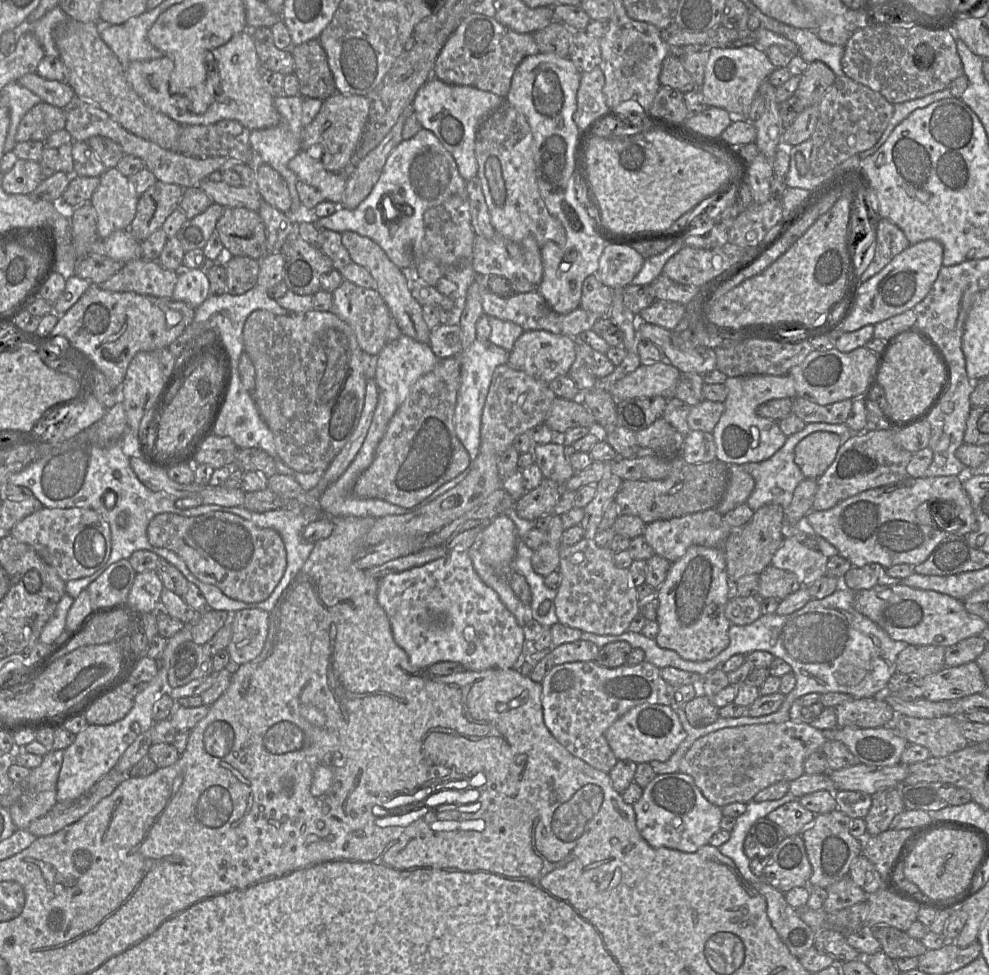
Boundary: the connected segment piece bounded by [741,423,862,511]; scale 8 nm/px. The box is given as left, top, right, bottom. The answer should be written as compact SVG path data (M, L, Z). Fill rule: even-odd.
M808 423L801 431L788 436L784 445L770 458L761 462L742 464L741 466L743 469L747 471L755 481L754 490L746 501L747 506L749 506L753 511L757 511L762 506L770 503L780 505L783 510L790 505L796 487L799 483L805 480L803 473L794 461L795 447L807 435L820 431L833 432L840 435L842 437L842 443L854 434L862 433L851 431L845 423Z

